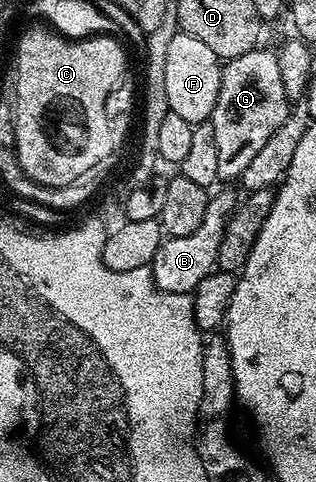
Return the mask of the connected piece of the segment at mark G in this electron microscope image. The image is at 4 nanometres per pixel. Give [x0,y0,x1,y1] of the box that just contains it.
[211,49,291,183]

